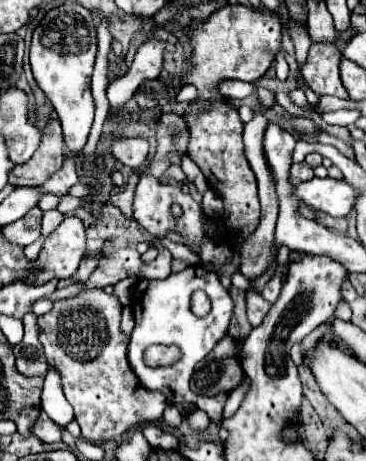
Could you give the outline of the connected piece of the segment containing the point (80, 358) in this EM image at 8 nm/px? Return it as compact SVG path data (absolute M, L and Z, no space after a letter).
M85 289L67 299L53 301L53 309L37 317L39 343L45 351L47 363L57 369L63 393L75 409L75 421L81 427L81 437L87 441L121 439L127 431L137 429L137 425L141 427L161 419L167 407L163 395L139 387L139 381L127 363L127 339L121 333L122 311L123 305L115 293L105 293L105 289Z

